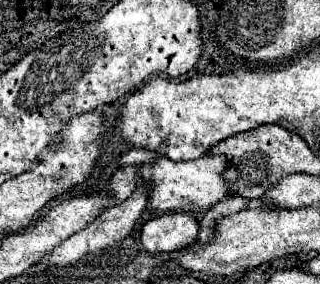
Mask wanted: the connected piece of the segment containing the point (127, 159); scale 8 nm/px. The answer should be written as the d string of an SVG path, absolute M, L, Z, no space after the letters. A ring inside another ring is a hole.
M132 149L132 151L128 151L128 153L124 153L124 155L120 157L118 167L126 167L126 165L140 165L142 159L156 159L156 155L158 155L158 153L154 153L154 151Z

